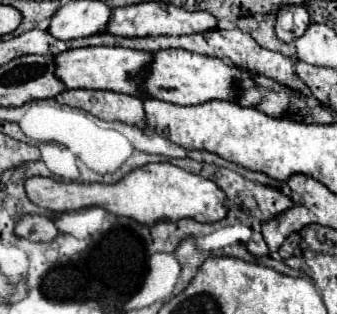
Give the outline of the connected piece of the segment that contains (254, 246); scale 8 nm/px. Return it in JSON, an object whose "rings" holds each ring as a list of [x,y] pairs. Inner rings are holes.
{"rings":[[[255,231],[255,233],[253,233],[253,237],[251,237],[249,243],[247,243],[247,249],[249,249],[253,255],[257,255],[257,257],[269,255],[269,247],[267,247],[261,231]]]}

